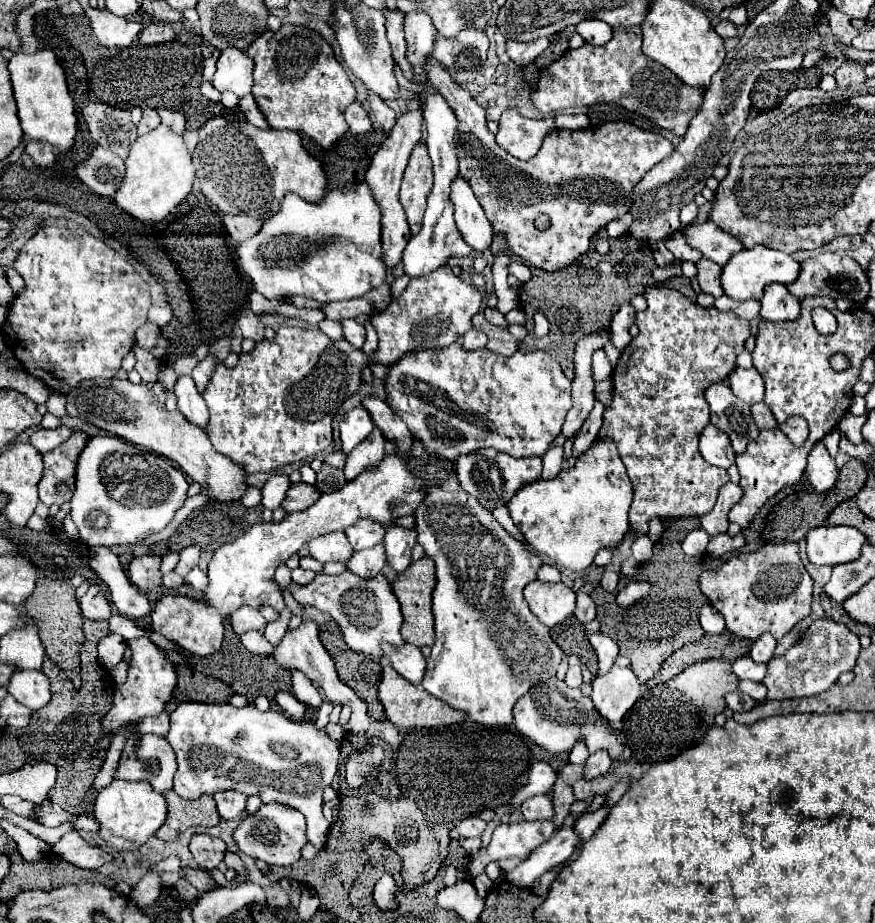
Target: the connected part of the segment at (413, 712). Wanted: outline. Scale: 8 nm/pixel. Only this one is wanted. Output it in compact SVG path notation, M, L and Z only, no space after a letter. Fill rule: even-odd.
M391 665L383 667L383 677L381 677L381 683L379 683L379 701L385 705L387 719L393 725L407 727L407 729L413 729L413 727L445 727L445 725L461 723L461 721L467 719L467 715L463 711L457 711L457 709L449 707L447 703L429 695L423 687L417 687L417 685L409 683Z

